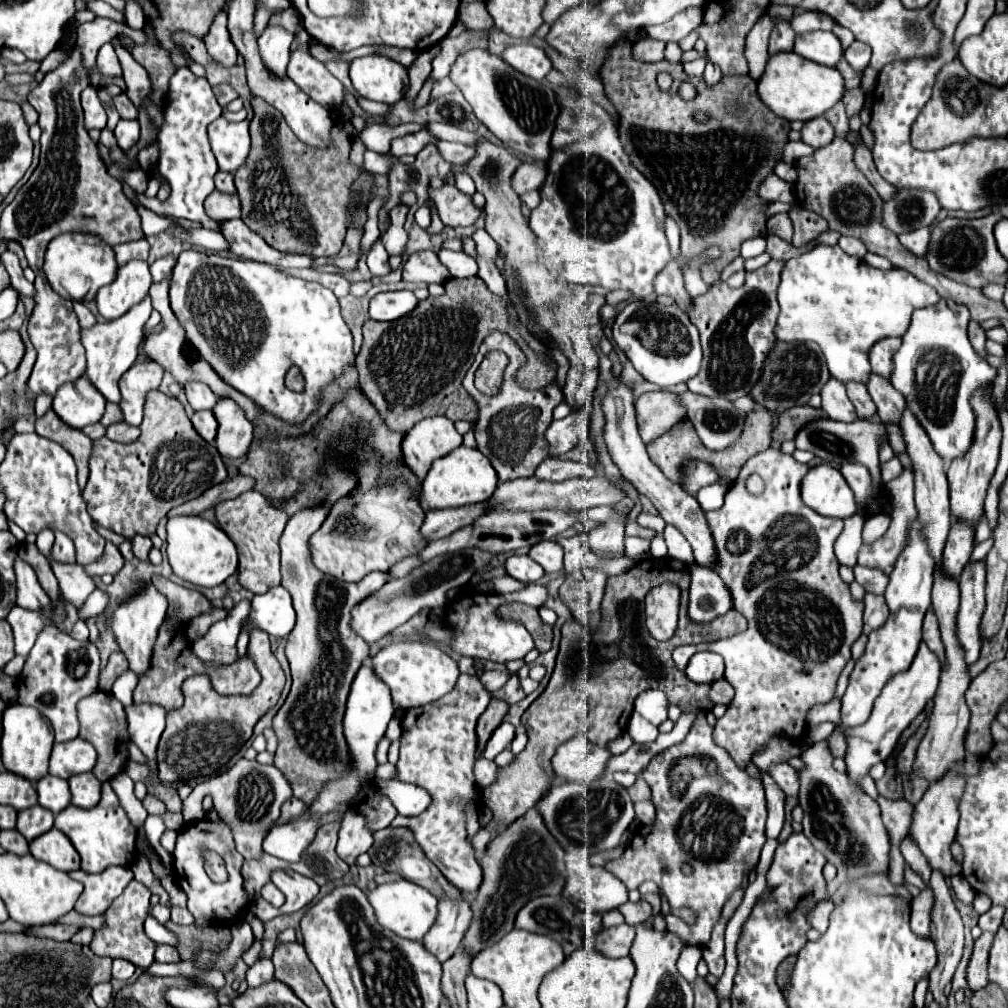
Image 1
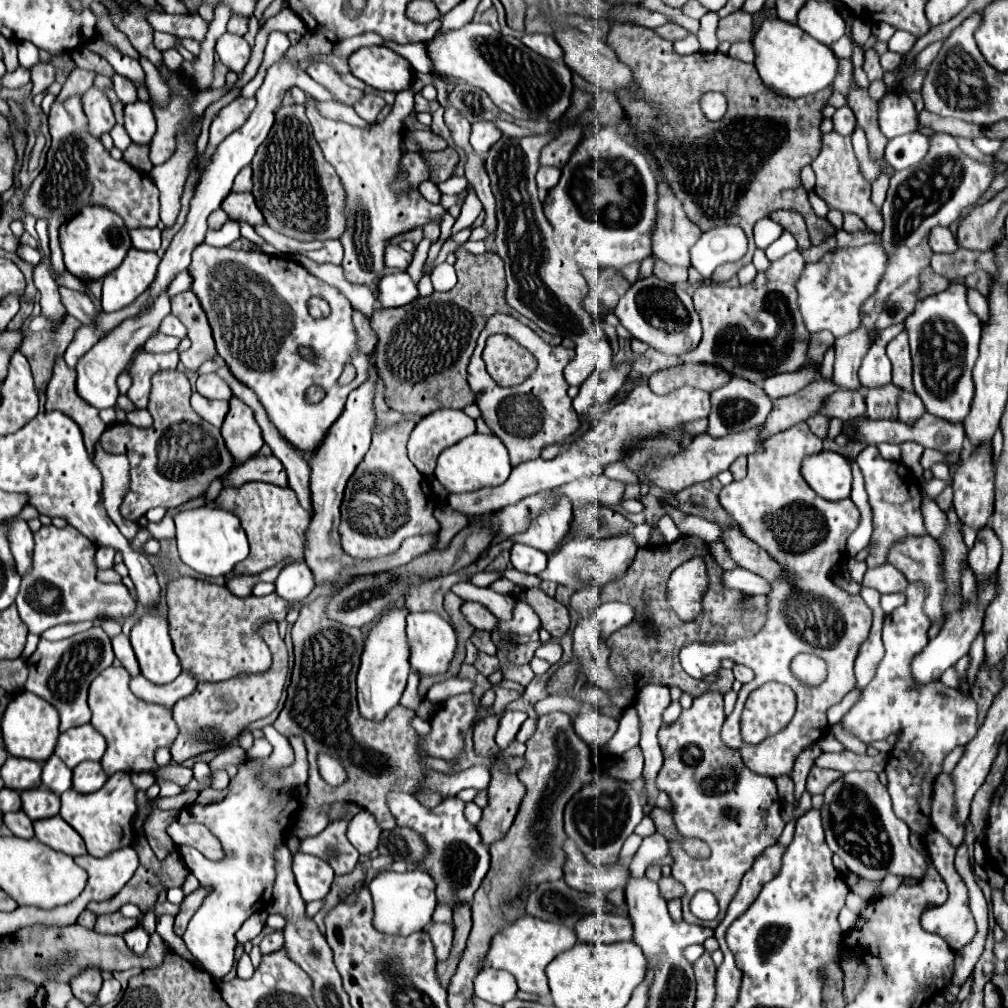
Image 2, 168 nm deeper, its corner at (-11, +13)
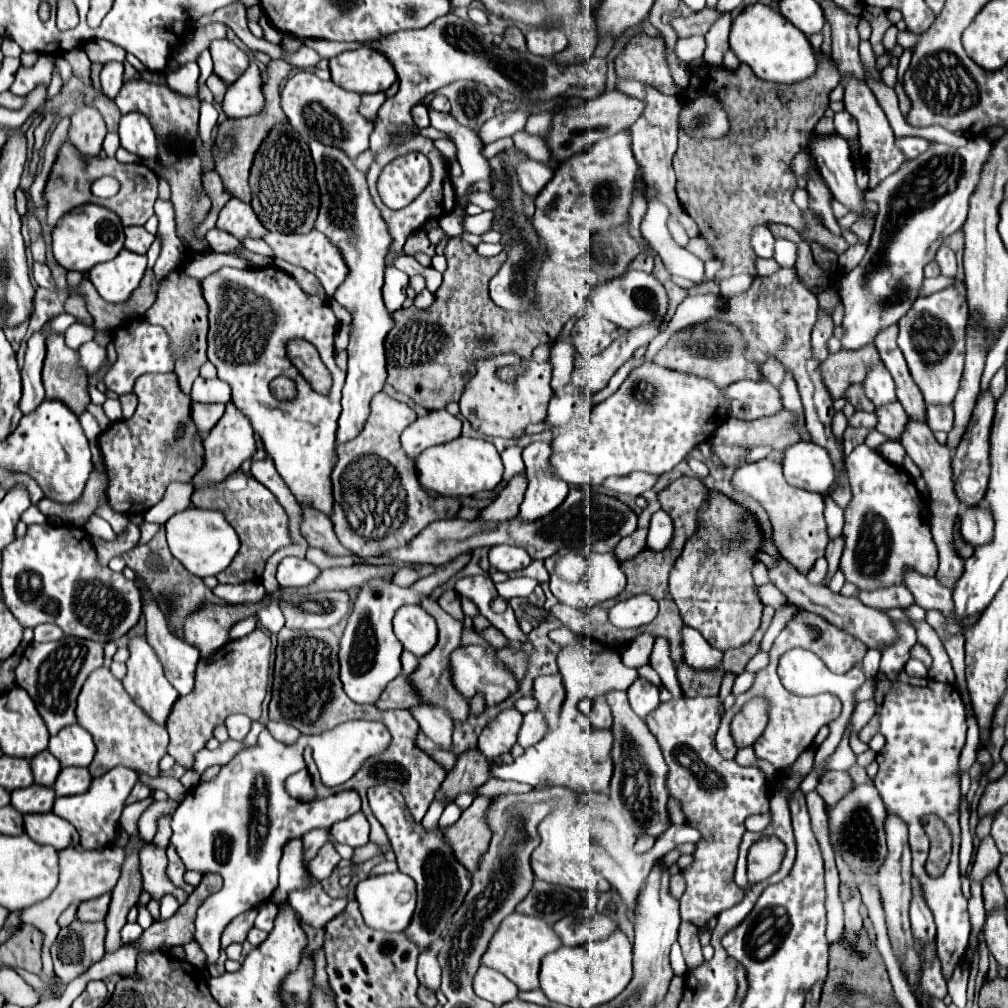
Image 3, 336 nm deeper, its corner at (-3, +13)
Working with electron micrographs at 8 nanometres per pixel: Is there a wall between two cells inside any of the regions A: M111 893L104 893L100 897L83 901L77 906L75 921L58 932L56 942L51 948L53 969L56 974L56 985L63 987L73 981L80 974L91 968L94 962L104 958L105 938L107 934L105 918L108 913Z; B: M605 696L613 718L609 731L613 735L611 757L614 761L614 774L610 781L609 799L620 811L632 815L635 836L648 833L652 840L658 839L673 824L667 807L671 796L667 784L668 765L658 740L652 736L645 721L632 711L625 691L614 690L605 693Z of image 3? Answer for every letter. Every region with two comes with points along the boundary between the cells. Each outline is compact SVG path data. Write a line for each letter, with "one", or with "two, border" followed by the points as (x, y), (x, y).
A: two, border (76, 918), (82, 921), (104, 921)
B: one

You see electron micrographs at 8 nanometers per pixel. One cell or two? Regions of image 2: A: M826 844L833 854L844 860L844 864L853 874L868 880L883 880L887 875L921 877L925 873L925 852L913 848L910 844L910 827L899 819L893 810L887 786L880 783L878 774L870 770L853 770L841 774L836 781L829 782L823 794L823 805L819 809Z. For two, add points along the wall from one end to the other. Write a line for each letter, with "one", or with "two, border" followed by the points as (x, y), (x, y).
A: one

